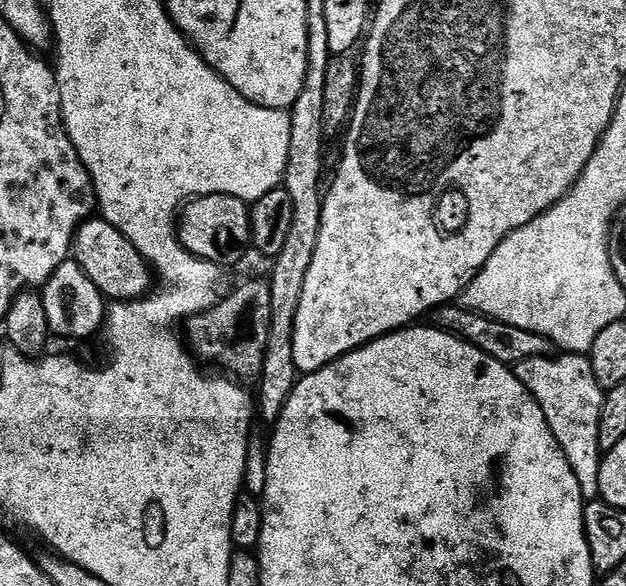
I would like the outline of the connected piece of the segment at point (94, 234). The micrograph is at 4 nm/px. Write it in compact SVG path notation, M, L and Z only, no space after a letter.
M90 219L77 228L71 257L79 263L87 279L95 283L101 296L110 302L138 301L154 288L155 277L149 262L135 251L133 244L119 230L103 219Z

